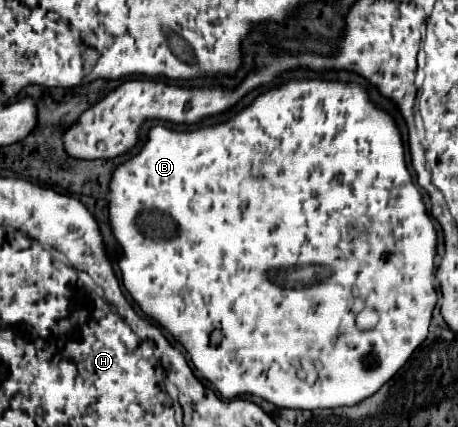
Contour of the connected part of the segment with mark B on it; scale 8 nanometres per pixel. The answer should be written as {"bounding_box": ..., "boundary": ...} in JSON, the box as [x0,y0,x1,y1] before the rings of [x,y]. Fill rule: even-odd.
{"bounding_box":[108,80,436,410],"boundary":[[[290,80],[284,86],[260,94],[246,110],[238,112],[230,122],[192,132],[174,132],[164,126],[154,126],[140,154],[114,170],[108,202],[110,226],[120,246],[118,266],[122,270],[124,288],[132,294],[144,314],[152,316],[158,324],[162,324],[188,350],[192,364],[200,370],[206,380],[216,386],[216,390],[224,398],[254,394],[280,408],[302,410],[354,406],[358,404],[358,400],[372,396],[382,384],[386,384],[386,380],[390,380],[390,376],[394,376],[394,372],[398,372],[398,368],[406,364],[414,348],[418,348],[418,344],[422,344],[422,340],[426,340],[428,336],[432,310],[436,306],[436,230],[432,220],[428,218],[422,194],[418,192],[406,168],[404,146],[394,120],[384,110],[376,108],[370,102],[368,92],[358,84],[326,80]],[[364,306],[370,306],[380,314],[378,326],[366,332],[356,328],[356,314]]]}

